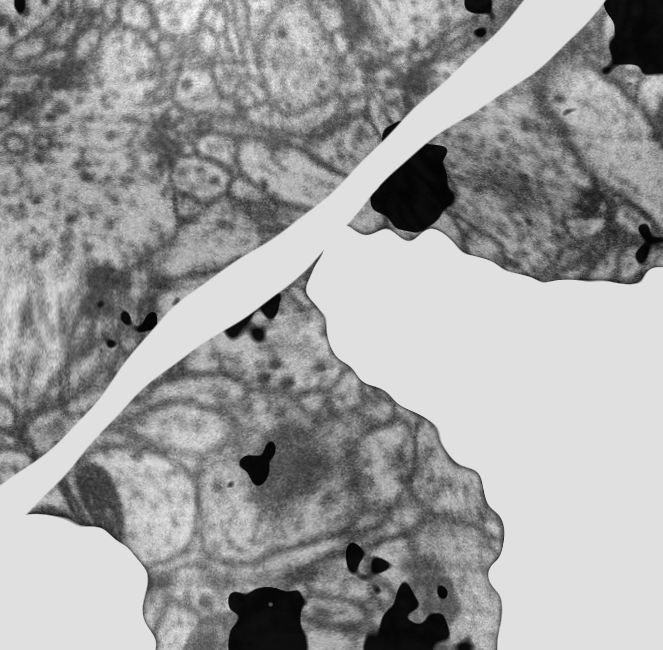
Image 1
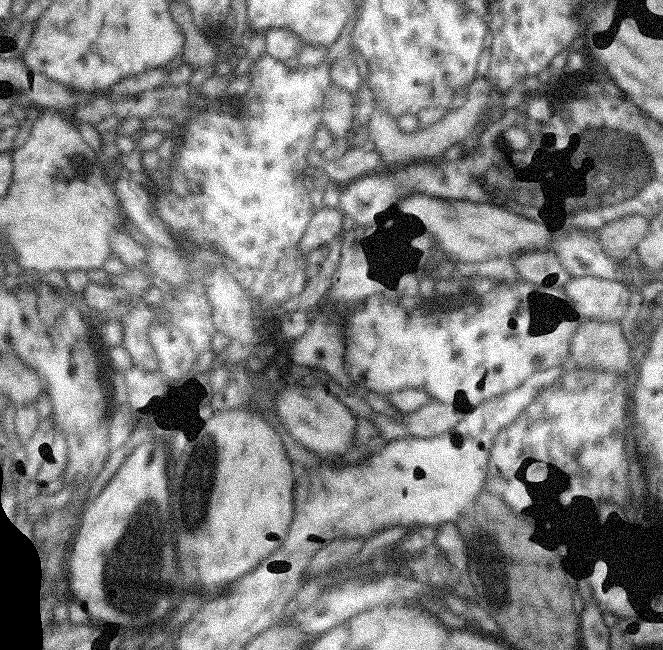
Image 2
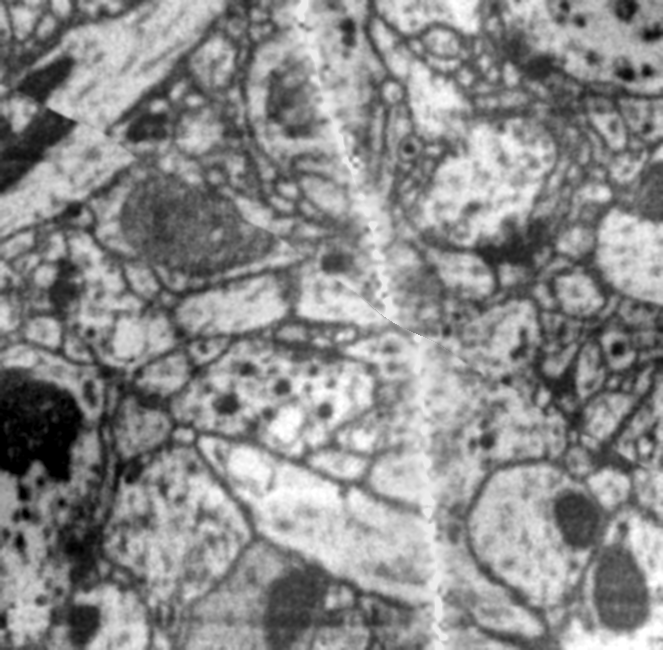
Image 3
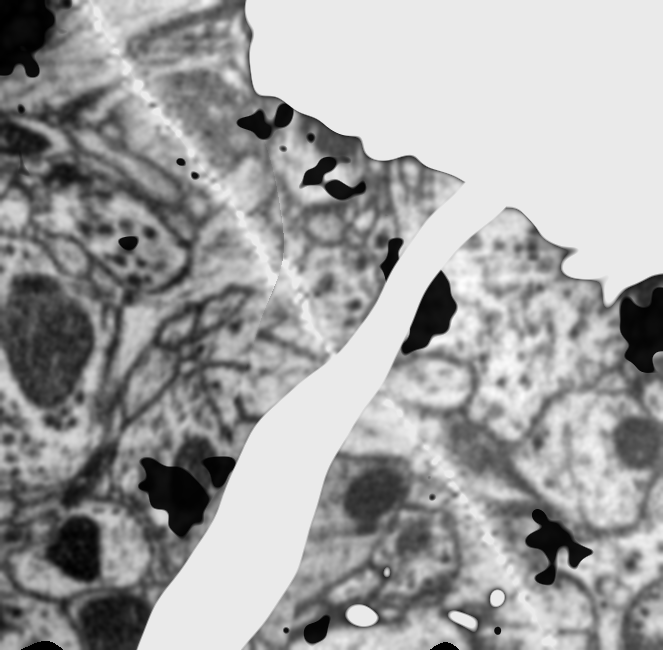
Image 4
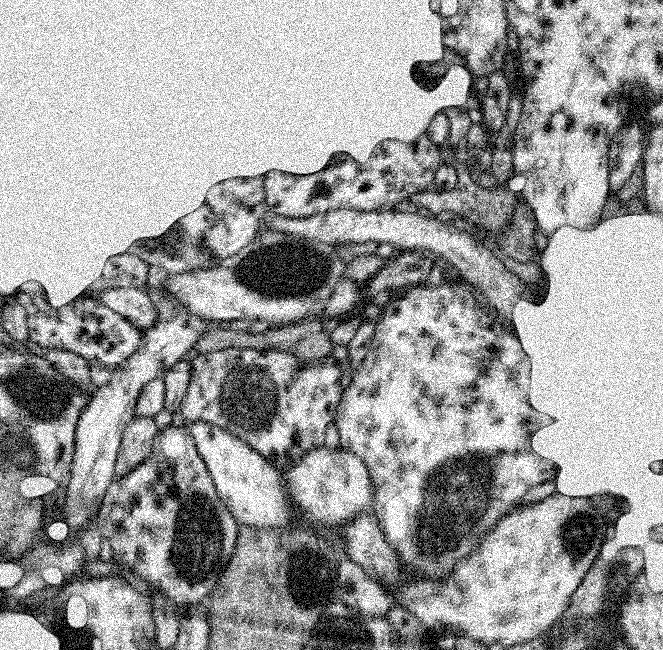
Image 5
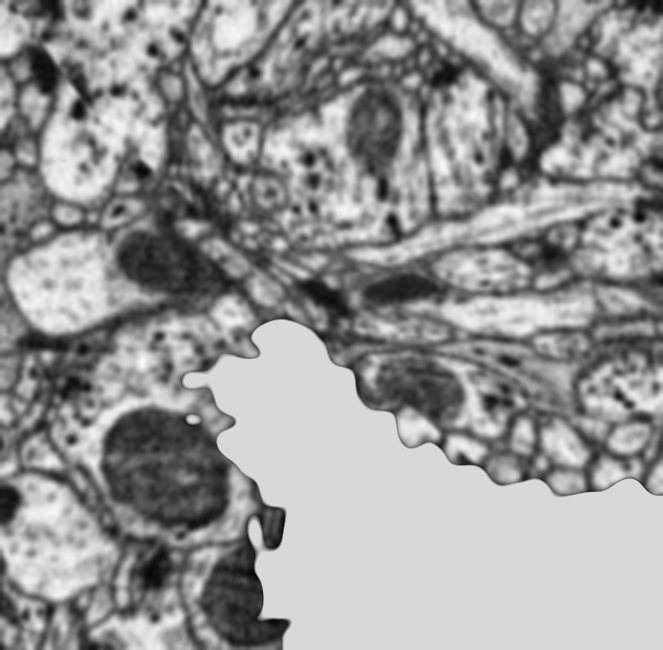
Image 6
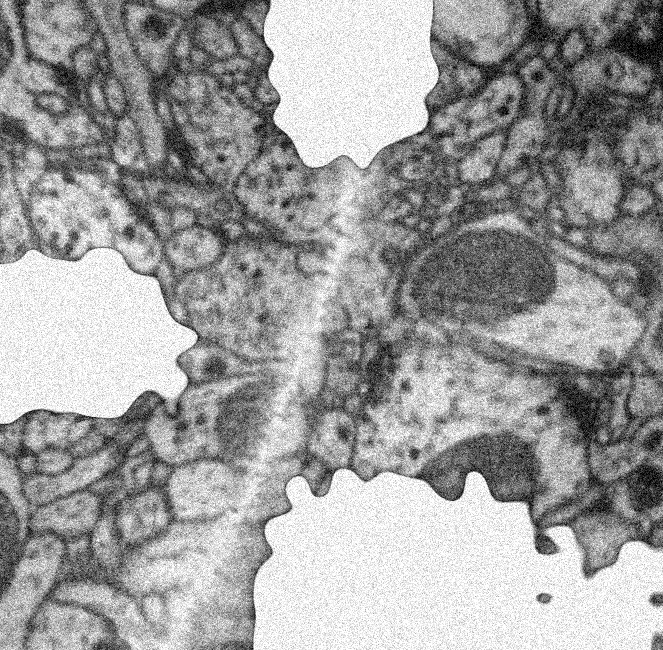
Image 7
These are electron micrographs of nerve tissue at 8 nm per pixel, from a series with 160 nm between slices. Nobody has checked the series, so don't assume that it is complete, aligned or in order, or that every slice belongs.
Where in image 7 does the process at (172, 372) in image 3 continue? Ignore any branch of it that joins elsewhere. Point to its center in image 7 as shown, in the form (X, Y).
(41, 489)

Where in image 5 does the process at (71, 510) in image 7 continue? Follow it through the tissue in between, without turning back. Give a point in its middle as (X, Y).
(137, 441)

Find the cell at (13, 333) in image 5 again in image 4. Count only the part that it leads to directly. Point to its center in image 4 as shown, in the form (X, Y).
(16, 210)

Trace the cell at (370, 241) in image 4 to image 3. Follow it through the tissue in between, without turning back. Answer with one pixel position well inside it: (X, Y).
(389, 353)

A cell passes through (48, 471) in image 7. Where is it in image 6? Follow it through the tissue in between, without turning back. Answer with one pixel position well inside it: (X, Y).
(628, 439)

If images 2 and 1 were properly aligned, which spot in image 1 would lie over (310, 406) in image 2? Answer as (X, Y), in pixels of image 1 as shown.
(210, 434)

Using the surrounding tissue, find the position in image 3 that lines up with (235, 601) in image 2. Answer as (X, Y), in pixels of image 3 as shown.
(515, 597)

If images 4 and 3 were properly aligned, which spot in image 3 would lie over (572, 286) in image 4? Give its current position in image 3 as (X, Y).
(487, 363)

